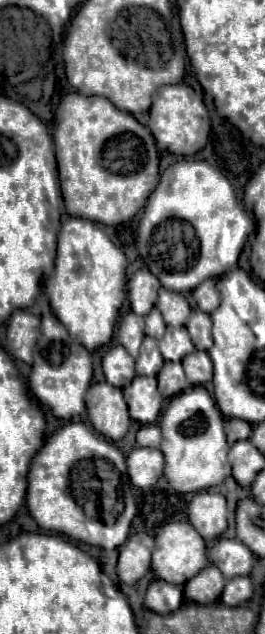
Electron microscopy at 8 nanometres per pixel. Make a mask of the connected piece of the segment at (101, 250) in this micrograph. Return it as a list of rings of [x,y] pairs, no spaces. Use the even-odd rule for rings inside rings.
[[[70,217],[60,233],[57,235],[57,252],[55,258],[54,273],[44,285],[44,293],[50,299],[52,313],[62,321],[62,325],[68,329],[70,337],[78,341],[80,345],[86,345],[86,349],[94,351],[102,345],[108,345],[114,335],[114,327],[118,323],[120,307],[126,299],[126,267],[128,259],[122,248],[115,244],[106,233],[104,226],[86,219]]]

